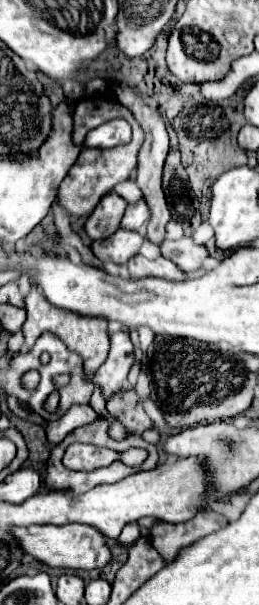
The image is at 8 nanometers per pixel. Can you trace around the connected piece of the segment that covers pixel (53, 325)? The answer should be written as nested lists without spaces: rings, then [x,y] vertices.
[[[33,285],[31,293],[25,299],[25,309],[27,309],[27,321],[23,323],[23,345],[19,353],[27,353],[35,339],[41,337],[41,333],[53,333],[57,337],[61,337],[61,341],[69,347],[69,351],[75,351],[81,355],[83,359],[83,367],[85,367],[85,377],[93,377],[93,373],[103,365],[103,361],[107,359],[109,353],[109,335],[107,335],[107,321],[105,319],[93,319],[93,317],[81,317],[77,313],[65,311],[65,309],[57,309],[53,307],[45,295]]]

